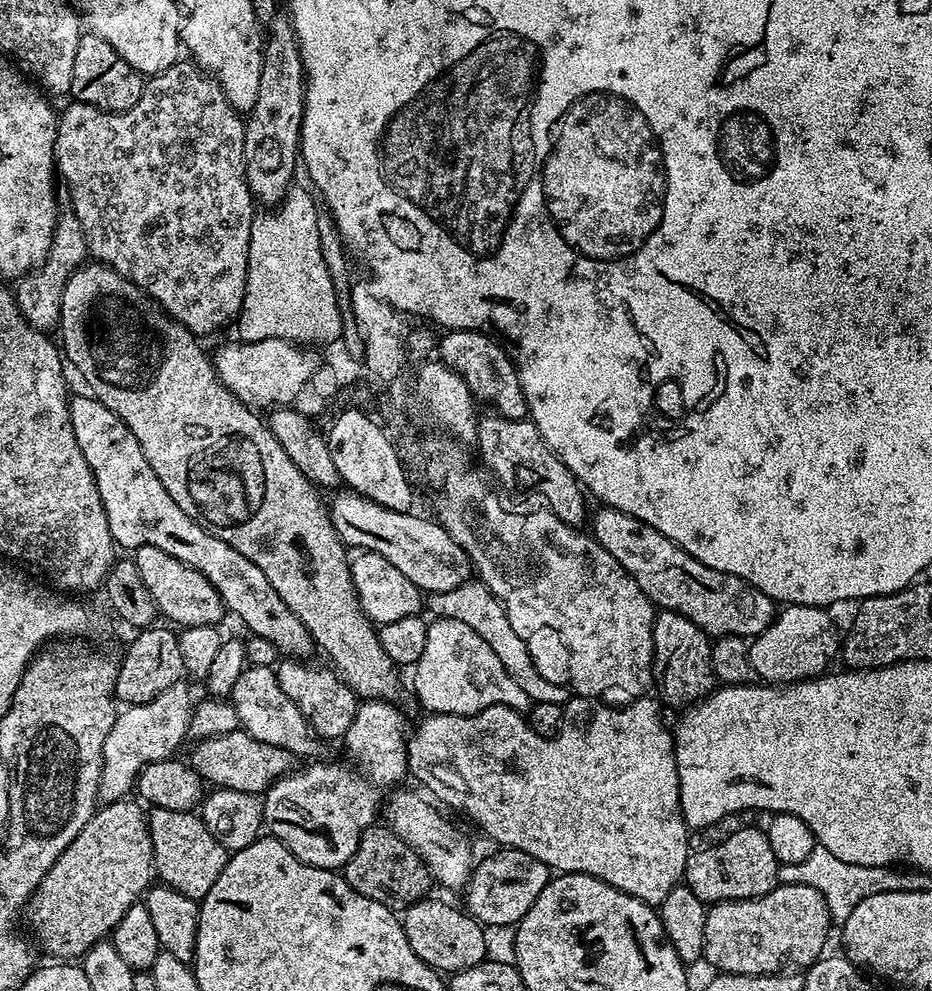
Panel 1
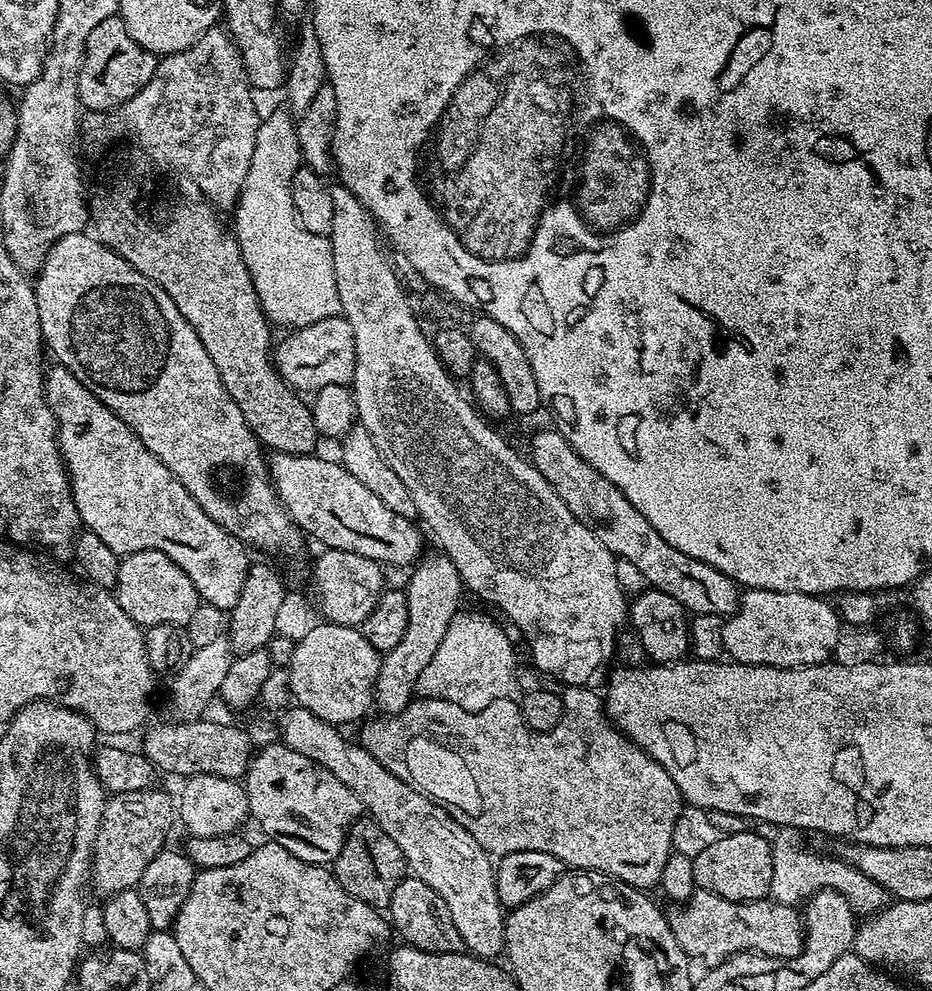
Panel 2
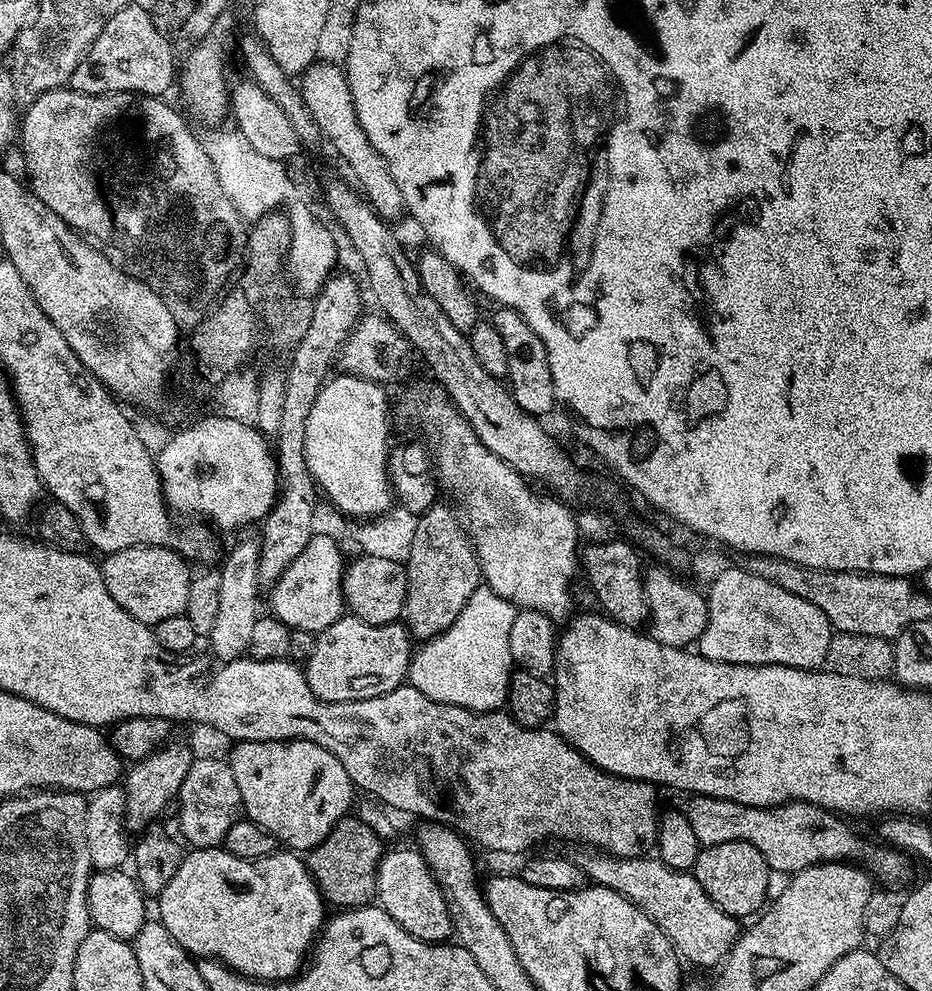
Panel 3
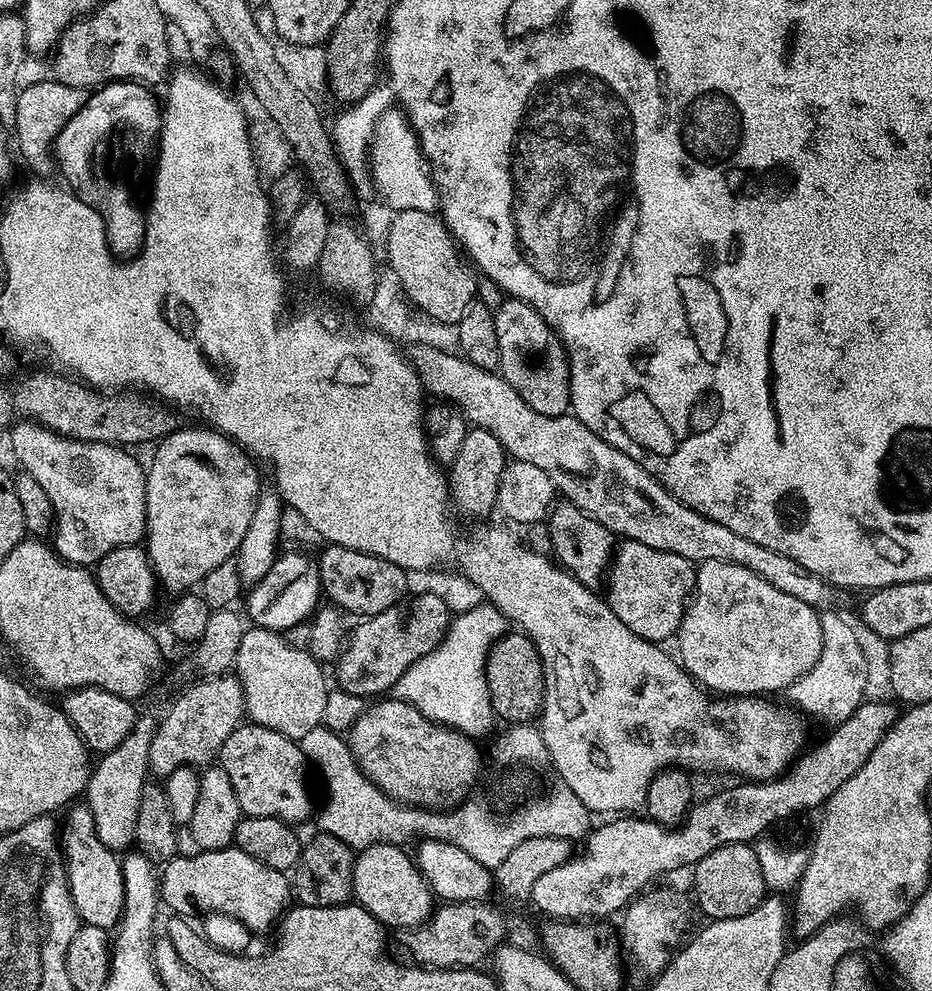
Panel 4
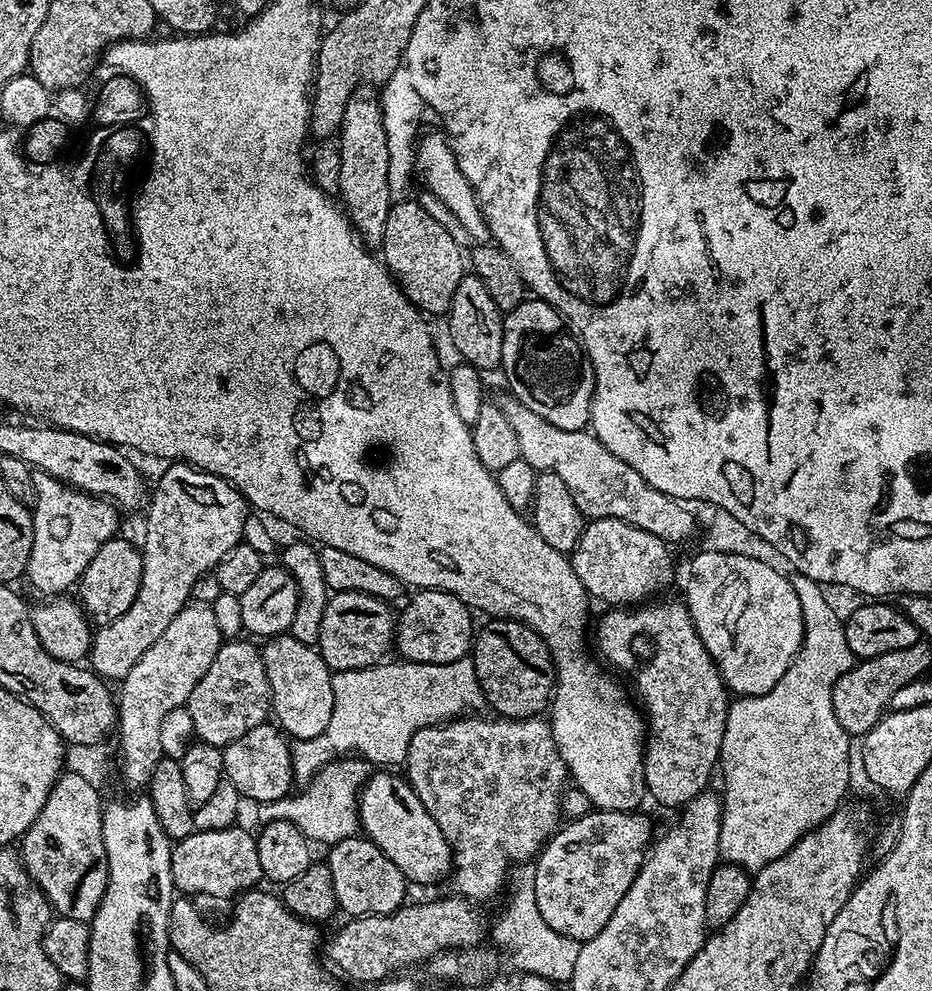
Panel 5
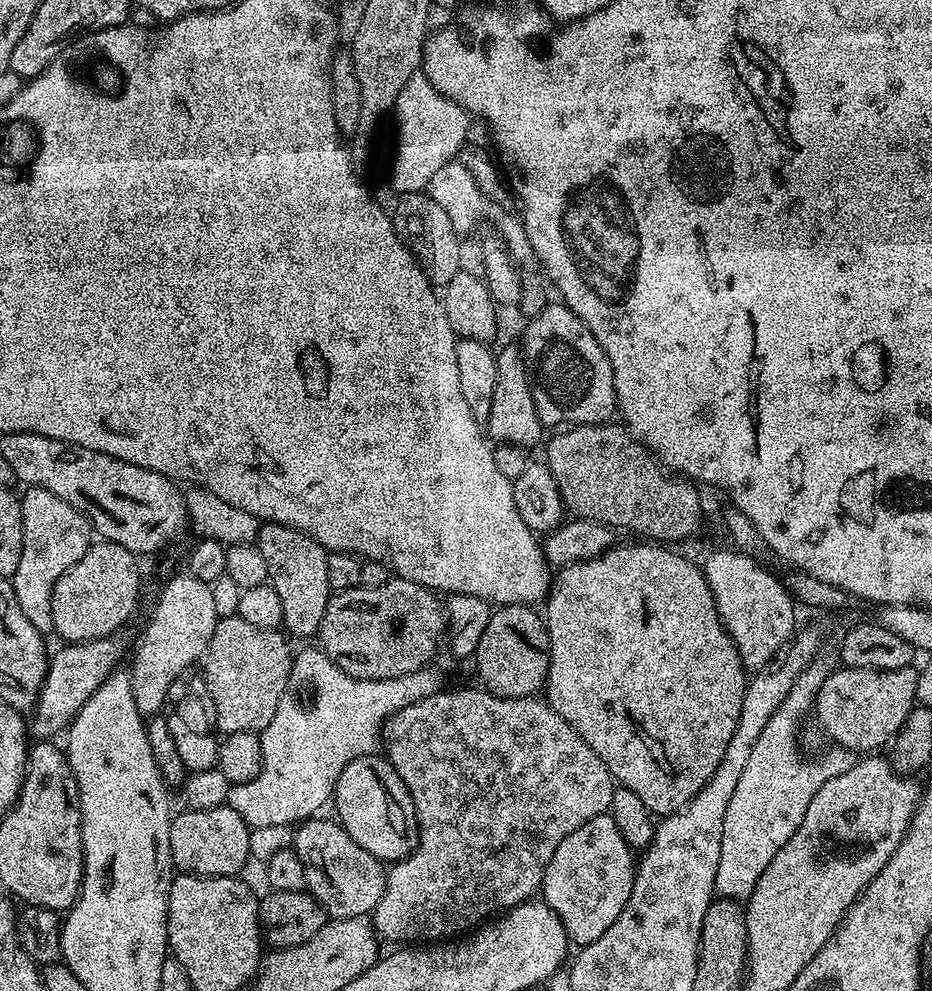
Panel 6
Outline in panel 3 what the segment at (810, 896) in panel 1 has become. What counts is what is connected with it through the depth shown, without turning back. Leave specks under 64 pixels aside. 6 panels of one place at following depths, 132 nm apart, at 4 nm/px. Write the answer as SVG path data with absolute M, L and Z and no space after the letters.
M580 850L584 852L580 852L578 854L575 853L574 859L576 865L584 871L585 877L592 884L601 884L604 888L609 888L610 890L614 890L618 894L622 894L627 898L630 902L634 902L634 906L638 906L644 913L646 913L654 923L662 930L662 934L666 934L666 938L670 943L672 943L672 947L675 948L677 956L680 957L681 961L687 962L688 960L692 964L697 964L700 968L712 968L715 969L717 965L723 961L724 957L727 956L729 950L732 948L732 945L735 944L736 940L741 934L742 924L737 917L731 916L730 914L726 914L722 911L717 904L707 896L702 890L702 886L696 881L695 875L691 871L679 872L678 870L674 870L670 866L666 866L659 860L659 858L653 858L651 860L651 855L645 854L642 856L635 856L634 858L622 858L621 856L610 856L599 850Z

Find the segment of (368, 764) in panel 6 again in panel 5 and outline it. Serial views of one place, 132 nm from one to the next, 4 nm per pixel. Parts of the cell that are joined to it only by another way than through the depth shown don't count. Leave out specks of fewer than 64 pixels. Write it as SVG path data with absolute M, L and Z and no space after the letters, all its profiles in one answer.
M376 770L369 775L365 781L364 787L360 791L360 828L363 835L374 842L374 846L378 846L378 850L382 850L382 854L386 854L386 858L390 858L390 862L394 862L394 866L398 866L398 870L402 870L405 881L411 882L412 880L416 884L432 884L435 880L440 879L451 873L452 871L452 851L450 850L446 838L442 838L442 830L438 830L438 822L434 822L434 818L430 818L430 814L426 810L426 806L422 806L422 802L414 794L412 787L408 785L407 779L403 775L391 776L391 771L388 770Z

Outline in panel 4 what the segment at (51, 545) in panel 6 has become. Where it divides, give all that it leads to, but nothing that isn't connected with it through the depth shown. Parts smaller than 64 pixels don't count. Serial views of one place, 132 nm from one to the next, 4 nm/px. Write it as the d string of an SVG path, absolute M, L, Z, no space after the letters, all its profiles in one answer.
M16 422L11 425L12 452L16 455L19 467L34 474L42 485L42 490L50 497L54 517L55 552L70 564L92 566L110 550L127 544L136 544L145 535L146 518L146 468L131 456L127 447L106 442L86 442L73 440L71 436L59 436L43 424Z

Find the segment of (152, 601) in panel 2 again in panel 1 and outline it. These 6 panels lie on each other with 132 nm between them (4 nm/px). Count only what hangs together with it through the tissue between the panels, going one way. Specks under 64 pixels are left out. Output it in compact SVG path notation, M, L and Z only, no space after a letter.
M142 546L135 549L136 569L146 582L146 590L150 590L150 598L154 598L156 611L173 625L180 624L181 629L190 626L216 626L226 616L226 609L218 590L214 590L207 578L198 570L194 570L186 562L174 558L174 554L166 554L166 550L158 550L158 546Z

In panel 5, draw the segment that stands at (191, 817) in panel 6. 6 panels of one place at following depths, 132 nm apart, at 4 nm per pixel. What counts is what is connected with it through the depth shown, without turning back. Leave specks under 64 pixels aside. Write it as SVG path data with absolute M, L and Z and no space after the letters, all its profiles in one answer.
M240 827L193 830L186 838L175 841L170 862L173 889L192 898L213 896L216 900L224 900L227 896L235 898L242 892L255 889L259 885L256 883L262 880L258 846L255 835Z

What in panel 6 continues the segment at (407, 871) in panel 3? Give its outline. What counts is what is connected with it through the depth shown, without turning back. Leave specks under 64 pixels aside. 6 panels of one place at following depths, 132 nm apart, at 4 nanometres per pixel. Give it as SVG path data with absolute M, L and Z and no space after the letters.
M309 818L295 829L291 847L306 870L306 888L329 917L341 920L375 912L384 893L385 865L362 850L335 819Z

